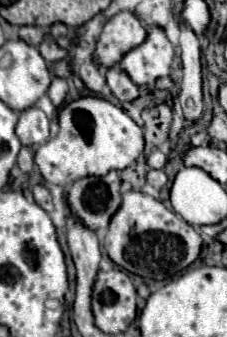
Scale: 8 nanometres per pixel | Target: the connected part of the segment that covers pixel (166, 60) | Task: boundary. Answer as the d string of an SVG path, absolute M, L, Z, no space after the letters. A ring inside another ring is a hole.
M151 28L147 42L129 50L119 62L119 68L127 72L137 86L149 86L157 78L169 76L173 60L175 46L161 28Z

